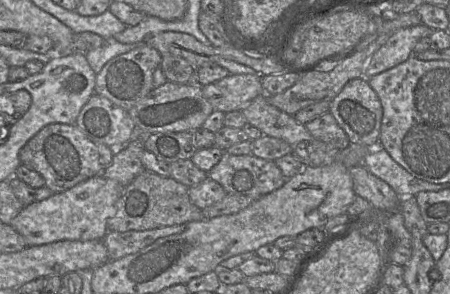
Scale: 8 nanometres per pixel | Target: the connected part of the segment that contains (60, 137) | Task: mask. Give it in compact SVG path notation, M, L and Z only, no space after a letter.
M54 123L43 127L22 147L19 159L21 164L43 177L48 189L60 193L102 174L111 164L113 155L110 147L89 139L76 124Z

